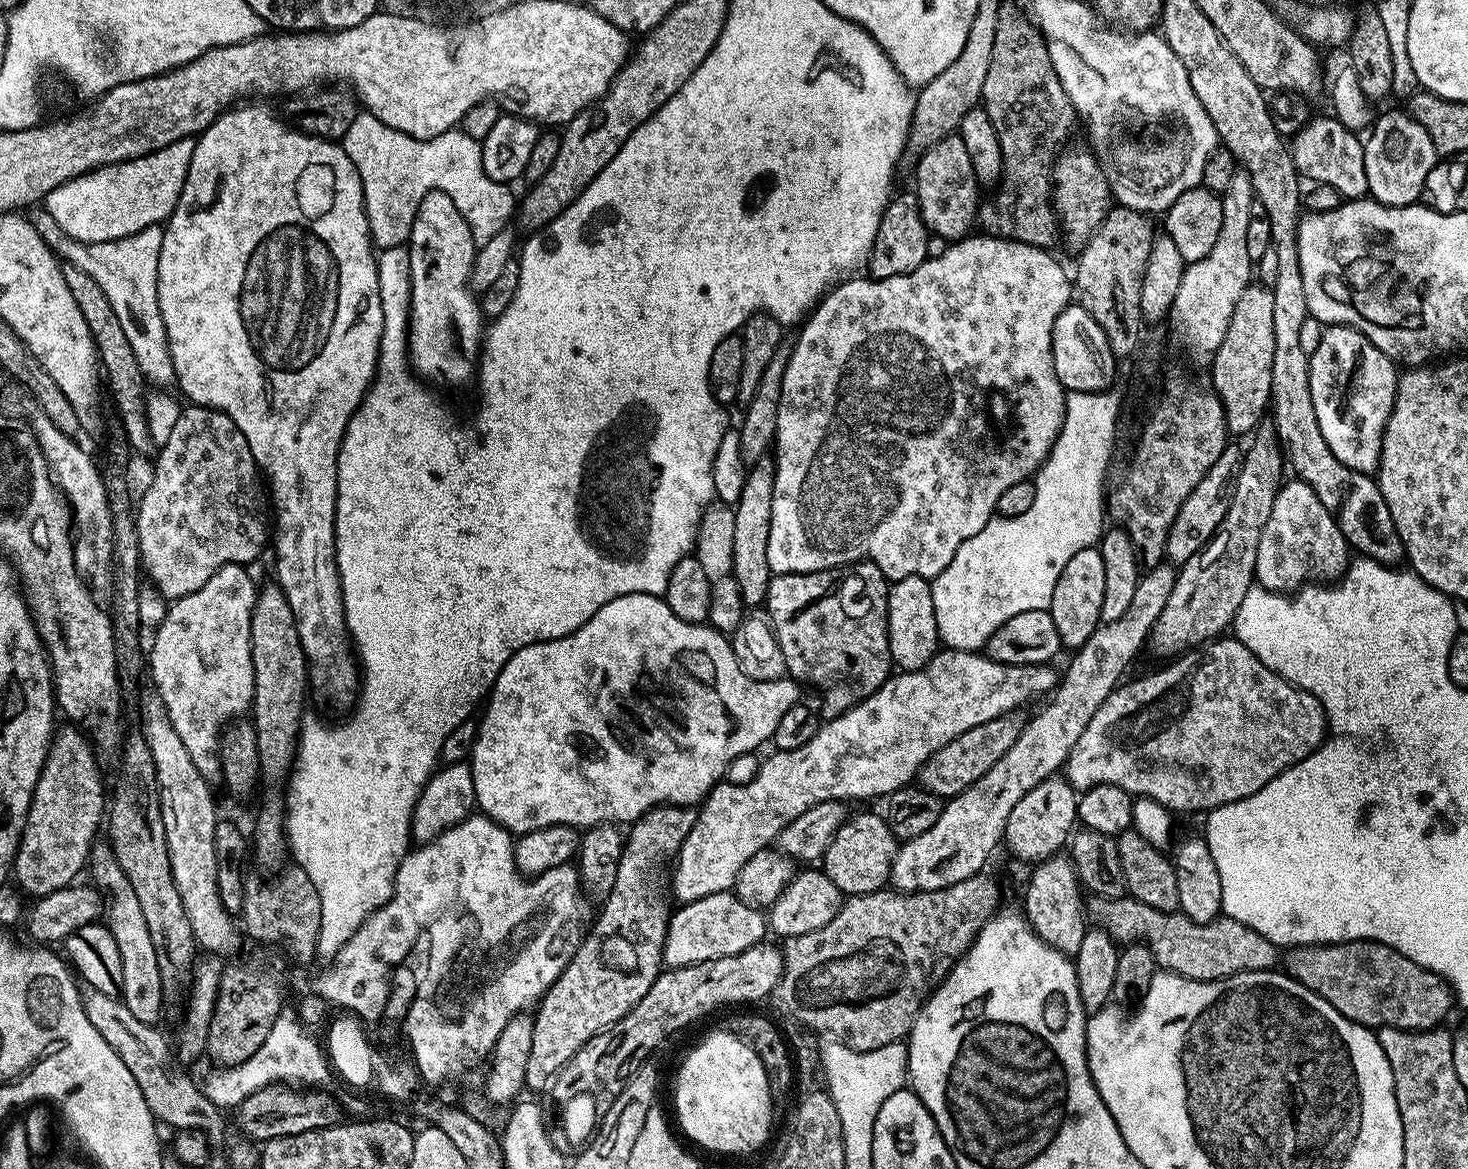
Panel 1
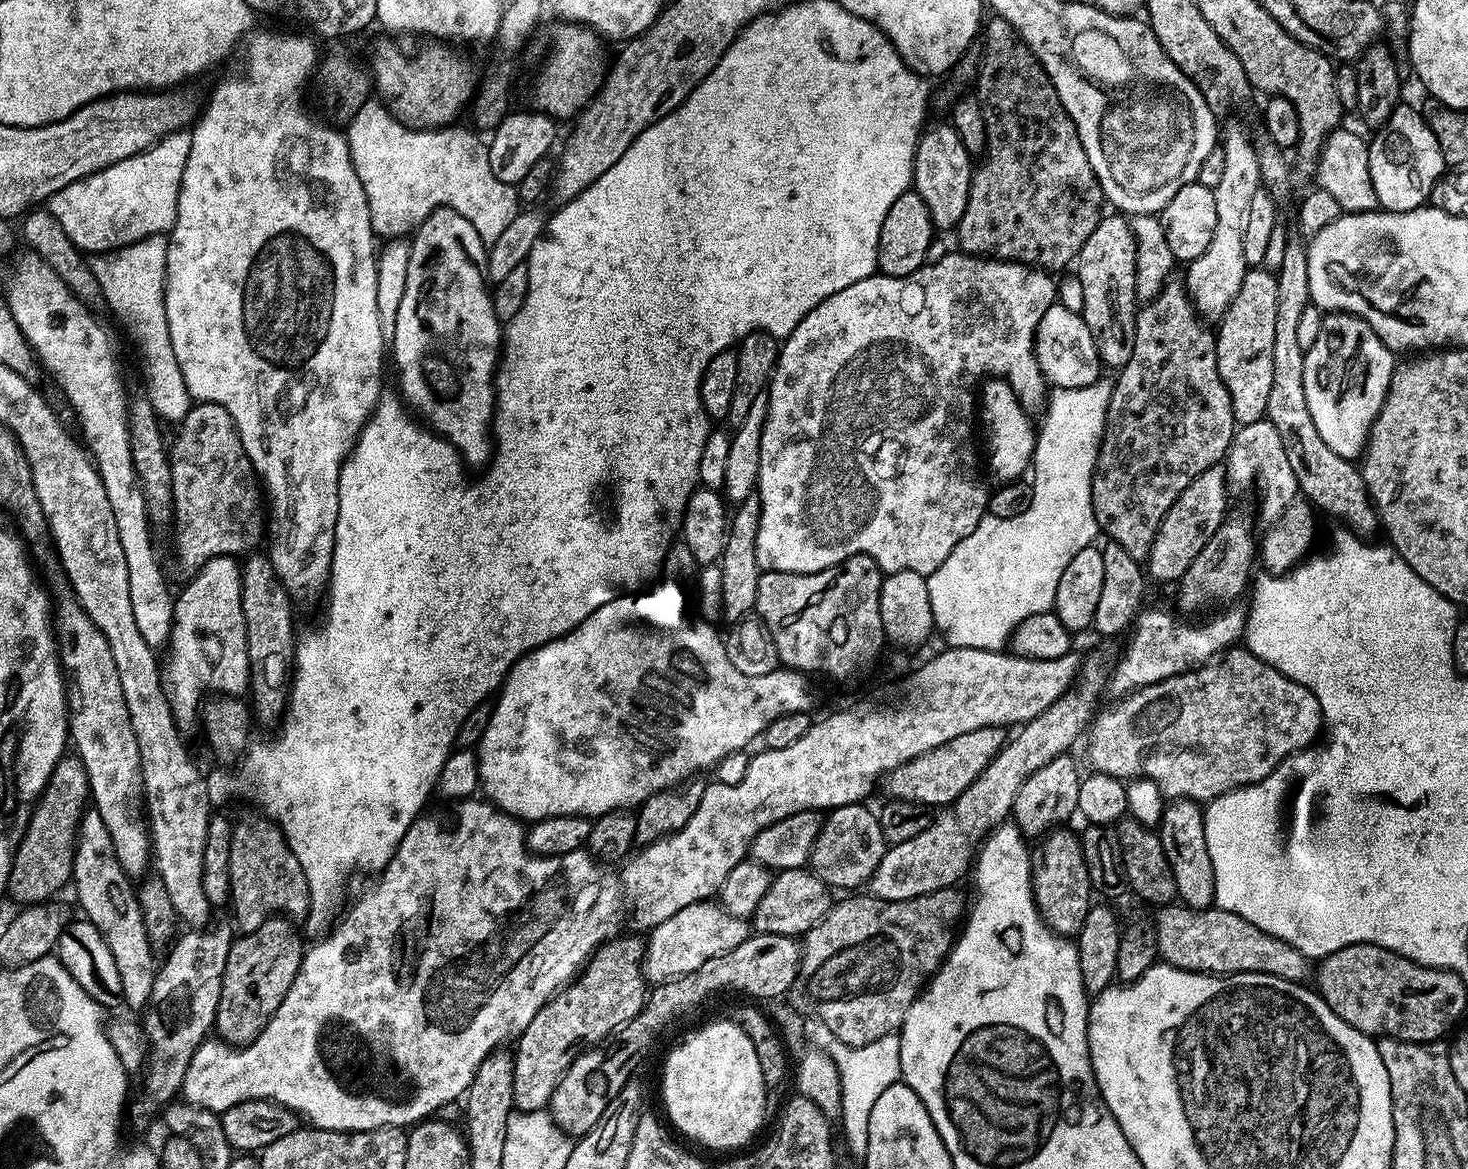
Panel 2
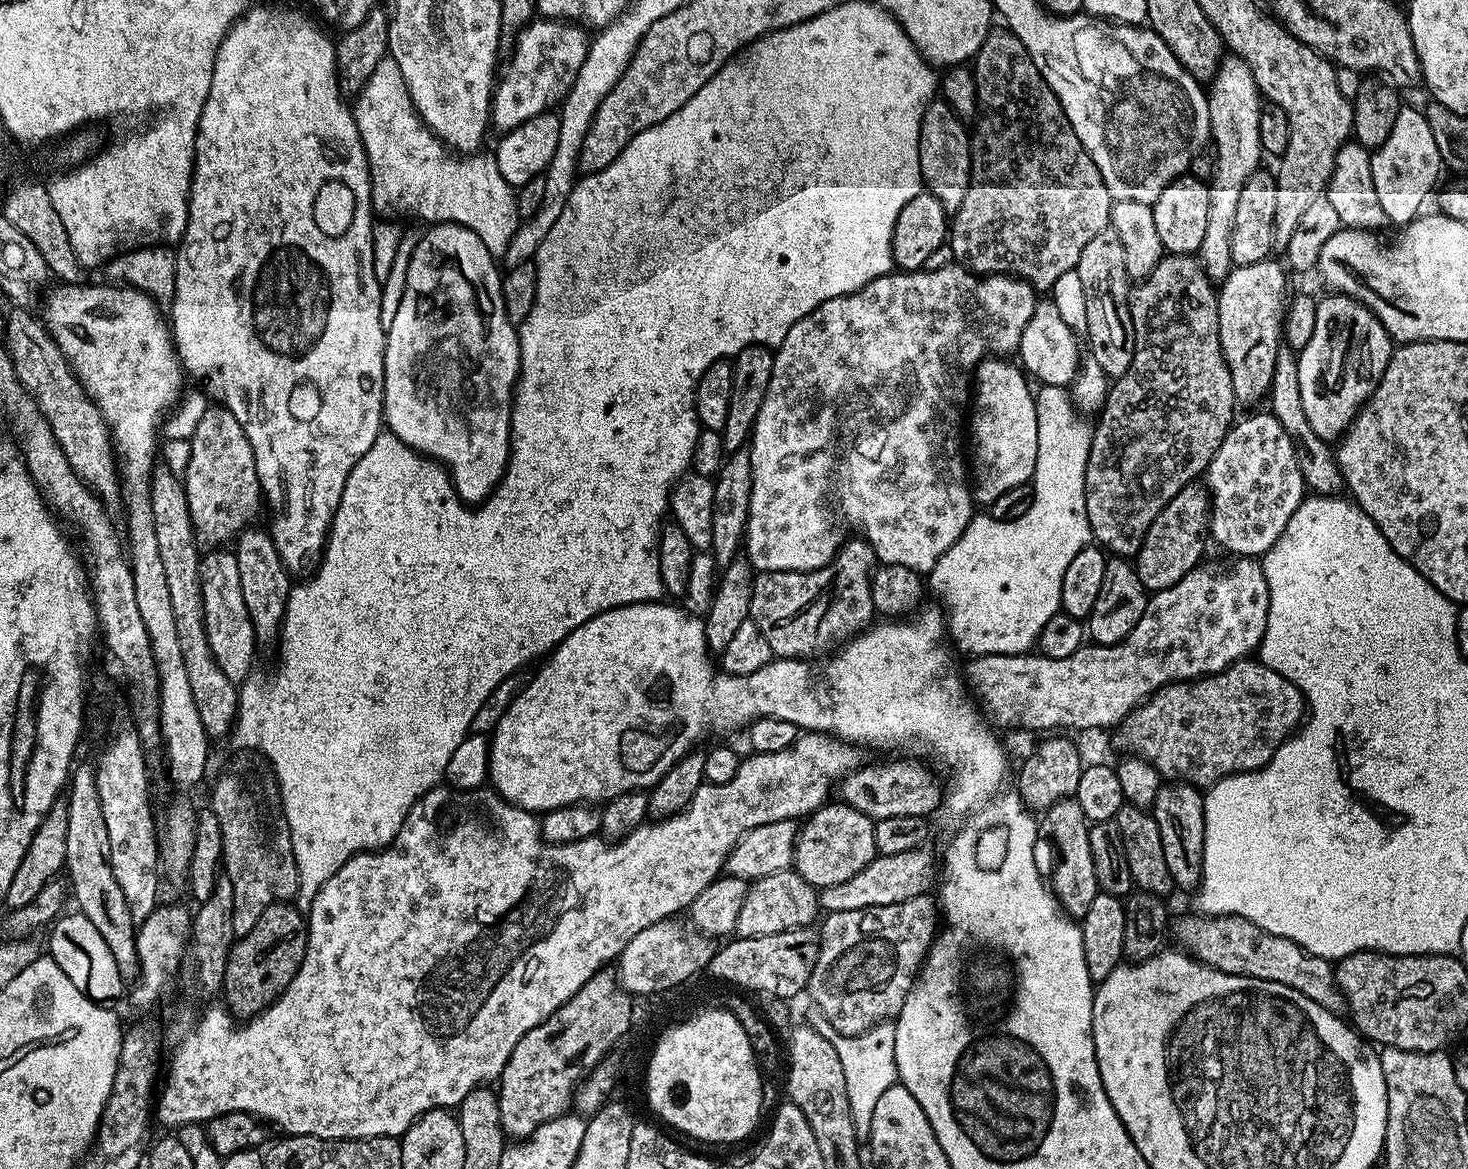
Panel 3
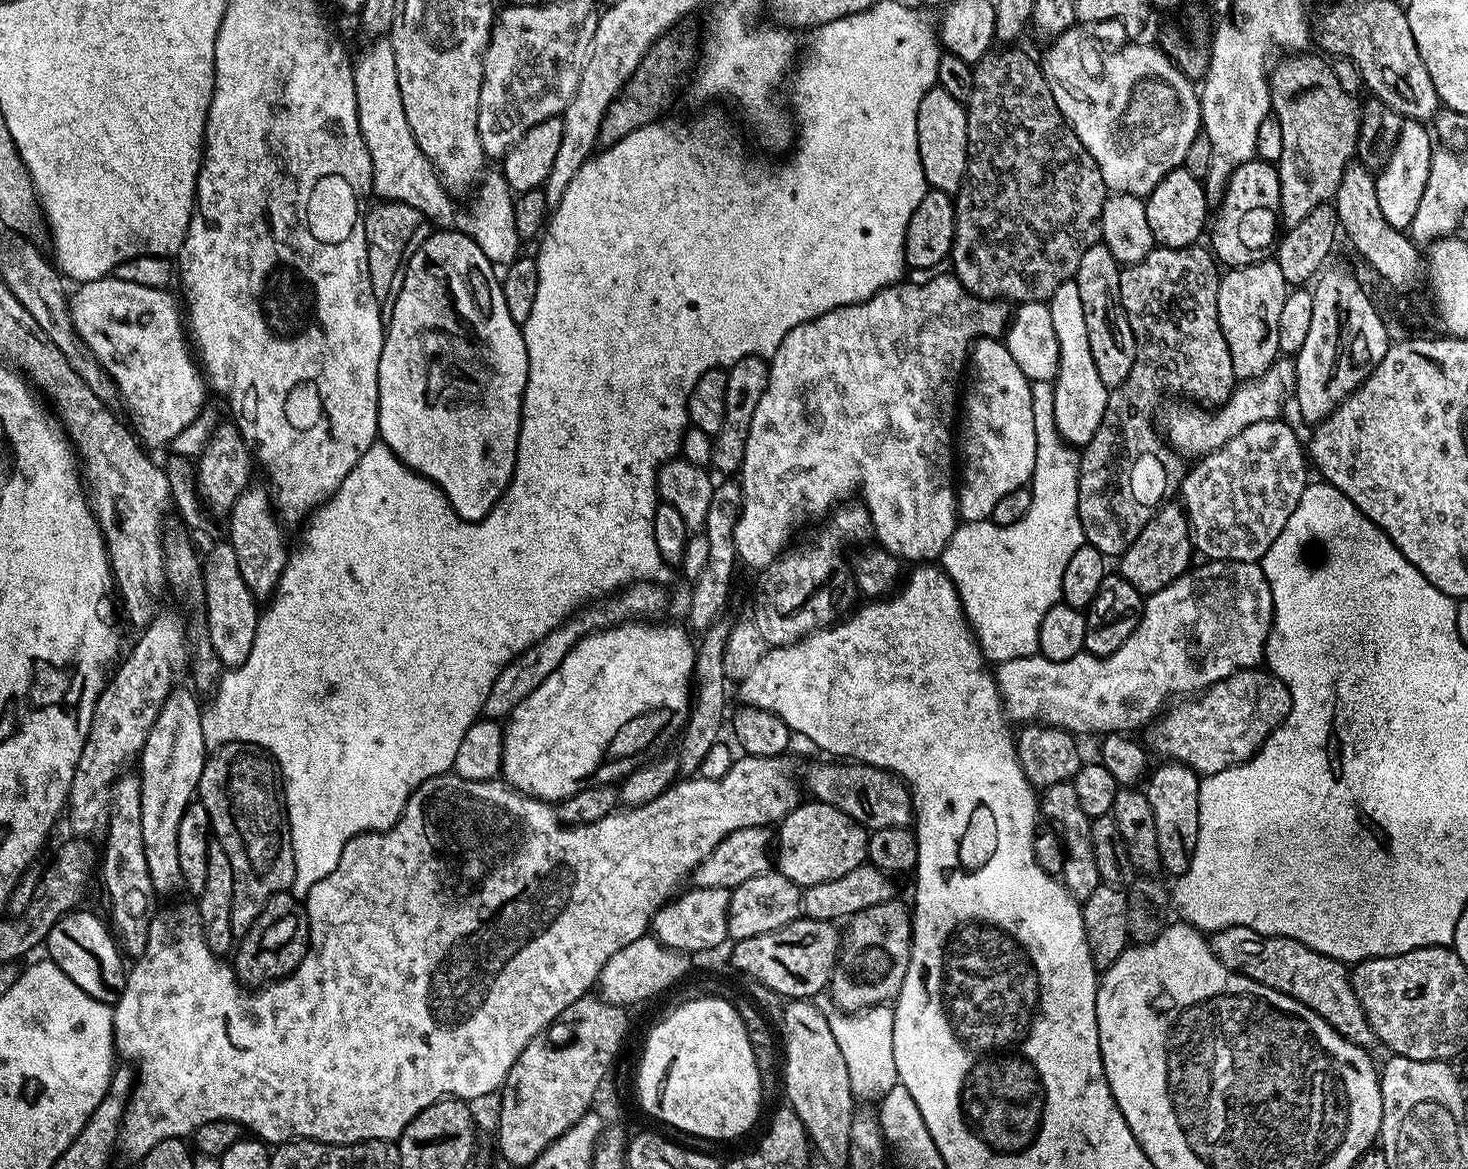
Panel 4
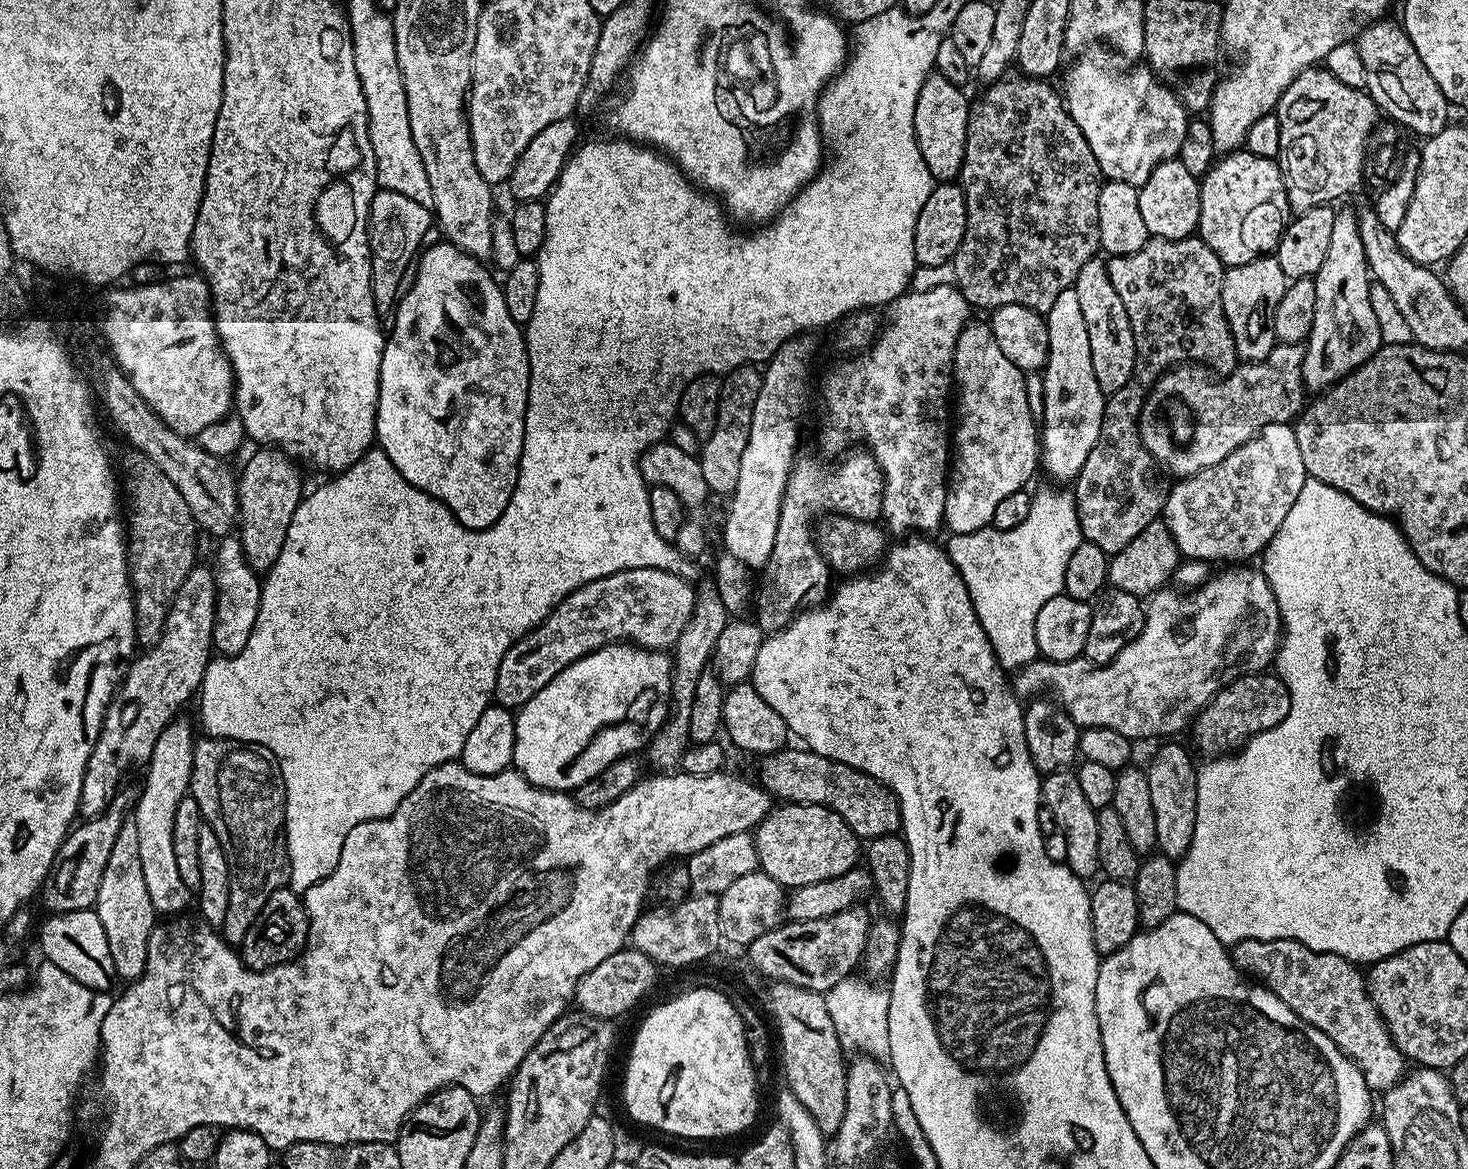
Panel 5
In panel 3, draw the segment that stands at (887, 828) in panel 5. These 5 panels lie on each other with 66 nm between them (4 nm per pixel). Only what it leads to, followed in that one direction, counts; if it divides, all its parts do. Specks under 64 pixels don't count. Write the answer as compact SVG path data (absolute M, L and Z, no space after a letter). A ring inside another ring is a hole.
M892 760L889 764L868 764L848 773L838 785L838 796L843 803L866 814L873 820L898 816L931 817L936 807L941 807L940 784L932 772L916 760Z

